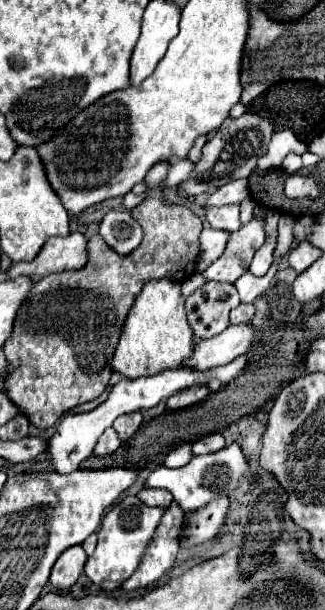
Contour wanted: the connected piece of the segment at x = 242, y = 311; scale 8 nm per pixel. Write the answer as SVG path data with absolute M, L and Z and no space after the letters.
M241 303L239 307L235 307L235 309L231 311L231 323L233 323L233 325L249 323L249 321L253 319L253 315L255 315L255 307L253 307L251 303L249 303L249 305Z

